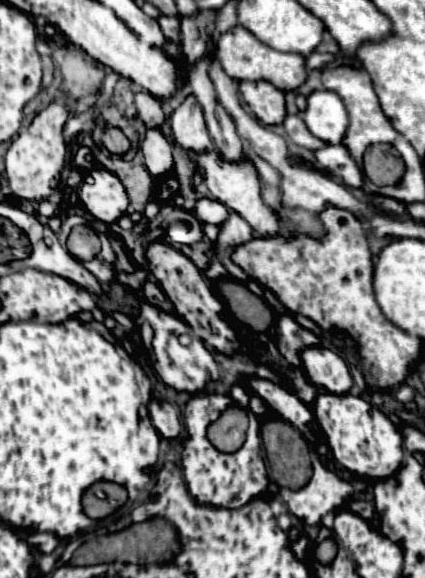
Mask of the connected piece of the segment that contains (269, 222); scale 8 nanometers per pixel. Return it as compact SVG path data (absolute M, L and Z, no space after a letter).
M209 150L209 152L197 156L197 164L205 176L205 186L209 190L211 200L217 200L225 208L237 212L257 232L257 236L271 238L271 236L279 234L279 218L269 206L265 206L265 202L261 198L259 176L247 158L245 158L245 162L237 162L237 166L229 166L229 162L221 162L221 158L217 158L217 152Z

